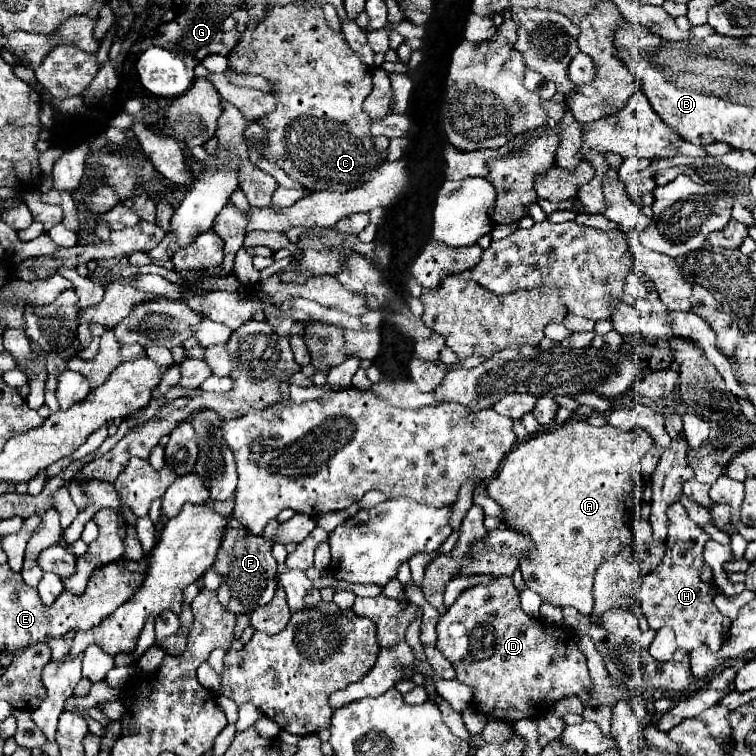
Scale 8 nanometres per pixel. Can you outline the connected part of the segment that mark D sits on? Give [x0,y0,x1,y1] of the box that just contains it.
[438,577,594,723]

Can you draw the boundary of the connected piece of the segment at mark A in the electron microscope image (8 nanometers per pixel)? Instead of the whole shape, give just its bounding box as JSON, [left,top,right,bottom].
[486,421,654,615]

